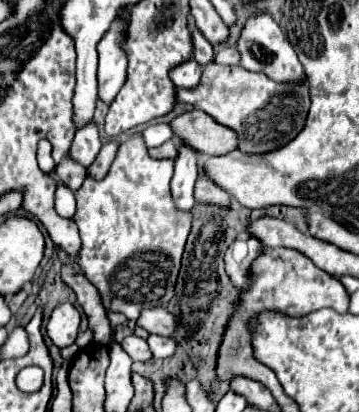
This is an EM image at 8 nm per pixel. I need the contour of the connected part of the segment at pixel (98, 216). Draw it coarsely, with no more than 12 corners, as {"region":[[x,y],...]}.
{"region":[[141,135],[75,191],[105,309],[165,307],[191,211]]}

